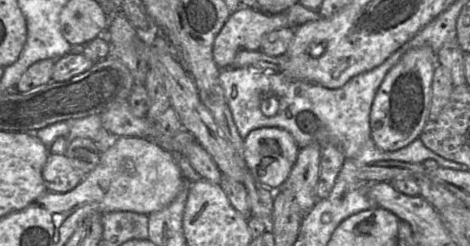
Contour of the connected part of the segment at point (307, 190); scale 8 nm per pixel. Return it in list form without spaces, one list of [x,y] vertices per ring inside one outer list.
[[[321,145],[300,148],[294,167],[279,190],[289,191],[295,198],[300,213],[307,216],[313,209],[319,179]]]

